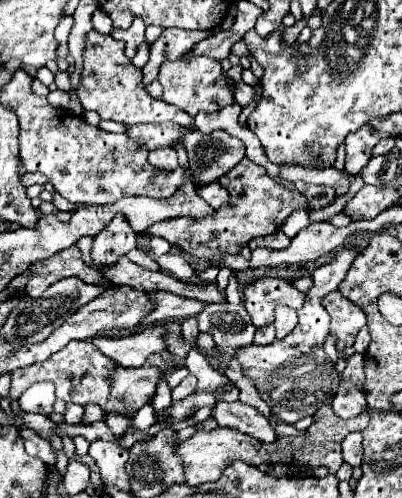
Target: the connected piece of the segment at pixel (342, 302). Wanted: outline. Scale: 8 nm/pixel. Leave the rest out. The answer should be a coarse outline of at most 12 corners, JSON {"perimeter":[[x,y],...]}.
{"perimeter":[[341,291],[323,299],[337,349],[355,343],[365,313]]}

